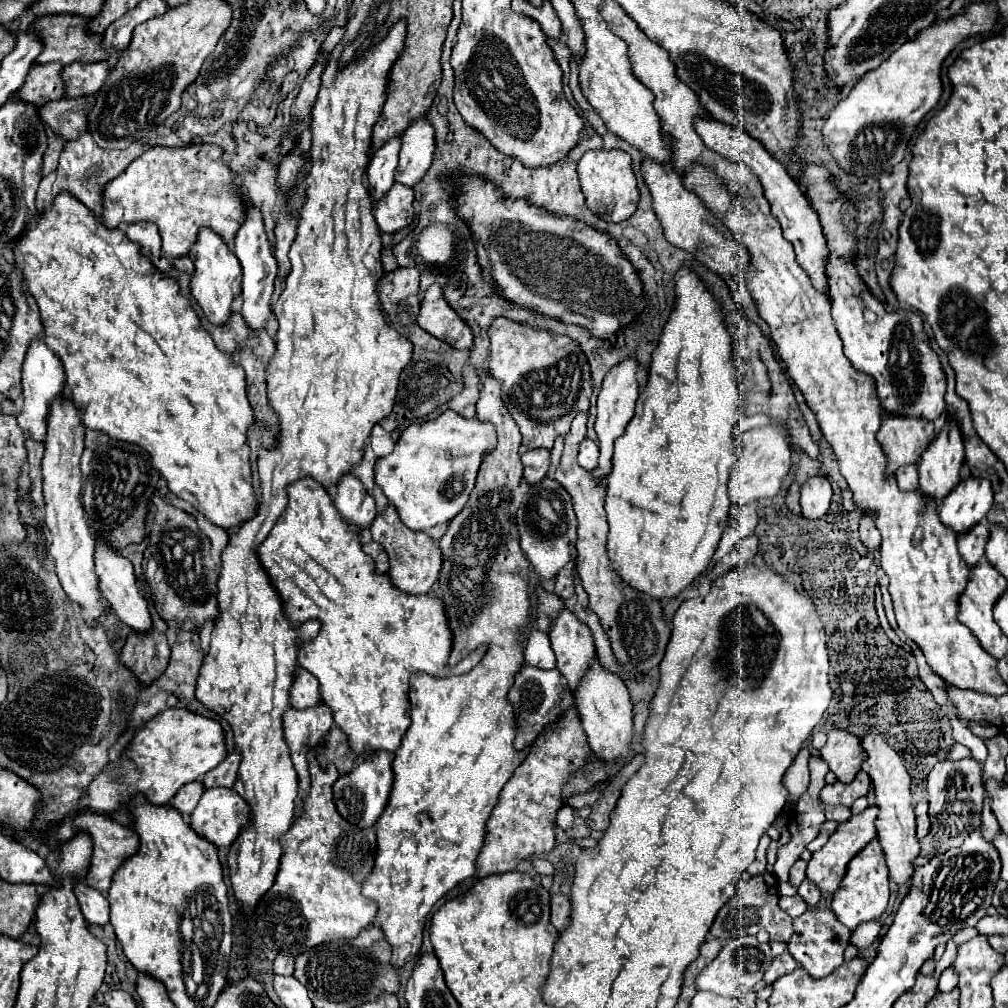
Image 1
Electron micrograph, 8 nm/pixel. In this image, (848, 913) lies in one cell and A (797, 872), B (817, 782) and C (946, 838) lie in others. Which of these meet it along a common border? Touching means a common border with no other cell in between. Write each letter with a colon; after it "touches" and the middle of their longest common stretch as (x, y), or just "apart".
A: apart
B: apart
C: apart

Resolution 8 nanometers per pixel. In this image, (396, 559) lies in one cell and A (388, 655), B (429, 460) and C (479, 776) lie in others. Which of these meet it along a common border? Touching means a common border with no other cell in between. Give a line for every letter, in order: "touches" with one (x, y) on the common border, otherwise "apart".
A: touches (403, 590)
B: touches (402, 521)
C: touches (442, 561)

